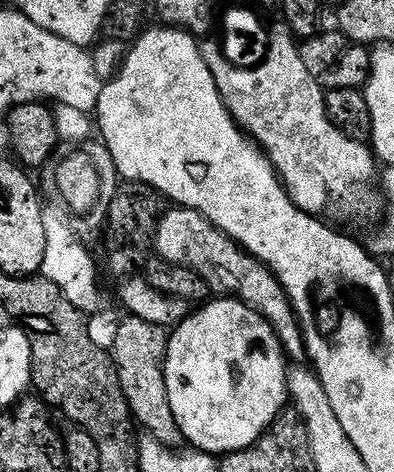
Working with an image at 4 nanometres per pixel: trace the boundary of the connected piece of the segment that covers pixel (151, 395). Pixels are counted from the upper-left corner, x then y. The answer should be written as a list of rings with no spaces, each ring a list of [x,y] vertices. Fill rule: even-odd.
[[[127,315],[118,326],[110,347],[110,355],[118,370],[118,382],[128,403],[128,410],[137,425],[145,429],[159,444],[176,450],[185,443],[174,422],[174,410],[170,410],[170,398],[166,398],[166,378],[164,377],[165,350],[168,345],[167,329],[160,324],[148,323],[145,319]]]

